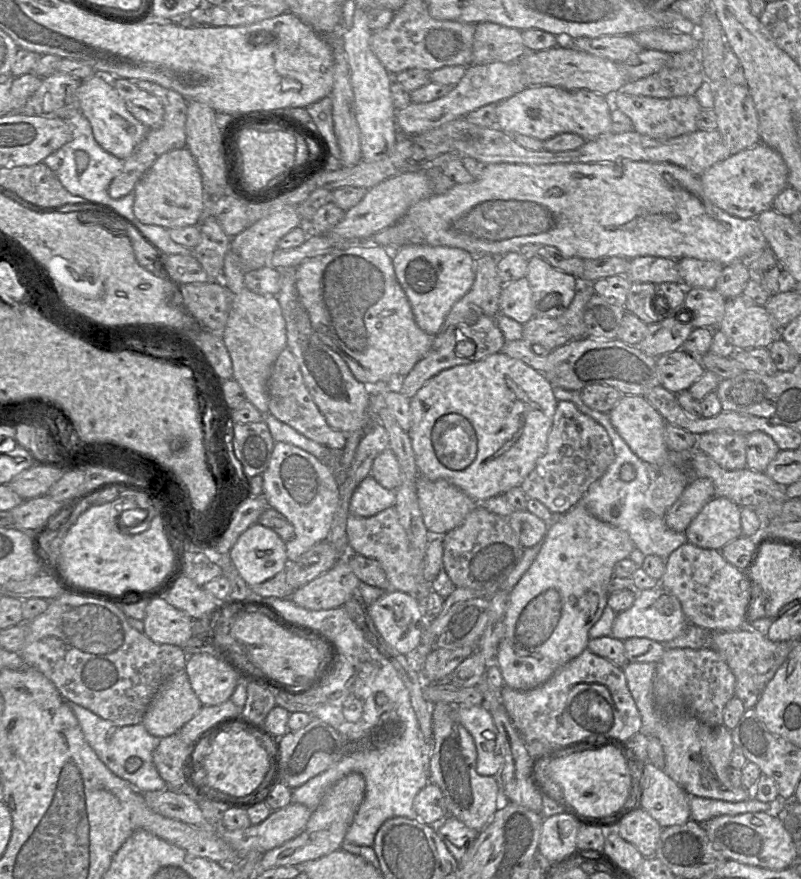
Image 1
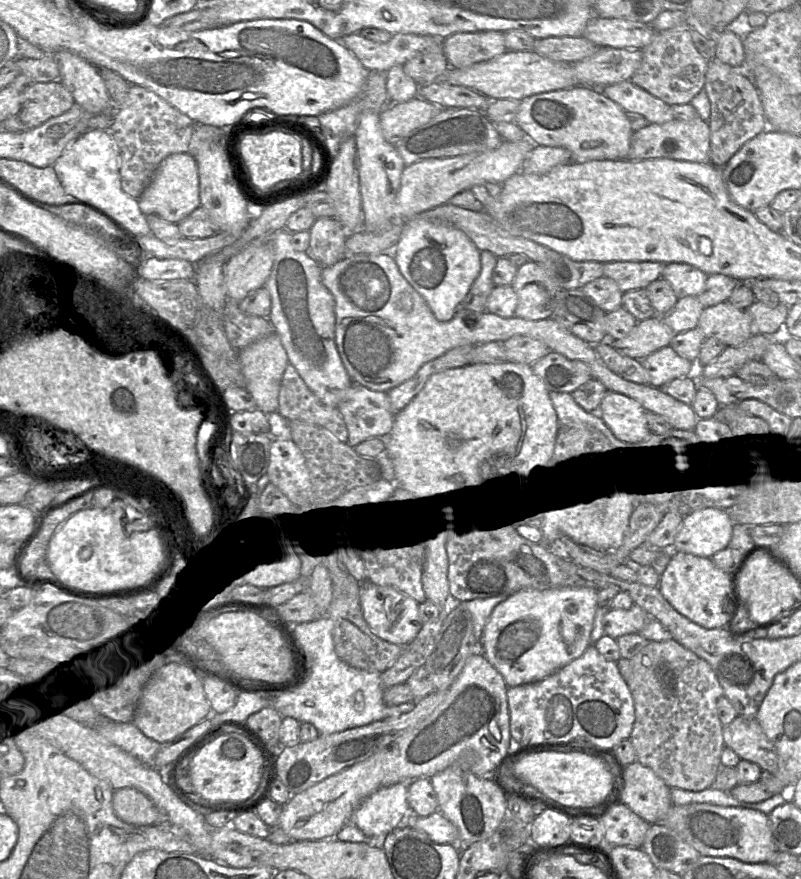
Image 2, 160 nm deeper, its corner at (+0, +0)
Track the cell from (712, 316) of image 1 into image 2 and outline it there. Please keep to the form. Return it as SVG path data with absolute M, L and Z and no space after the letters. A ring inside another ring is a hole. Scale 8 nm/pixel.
M686 296L678 299L674 307L660 318L675 334L680 334L697 328L704 307L696 296Z

